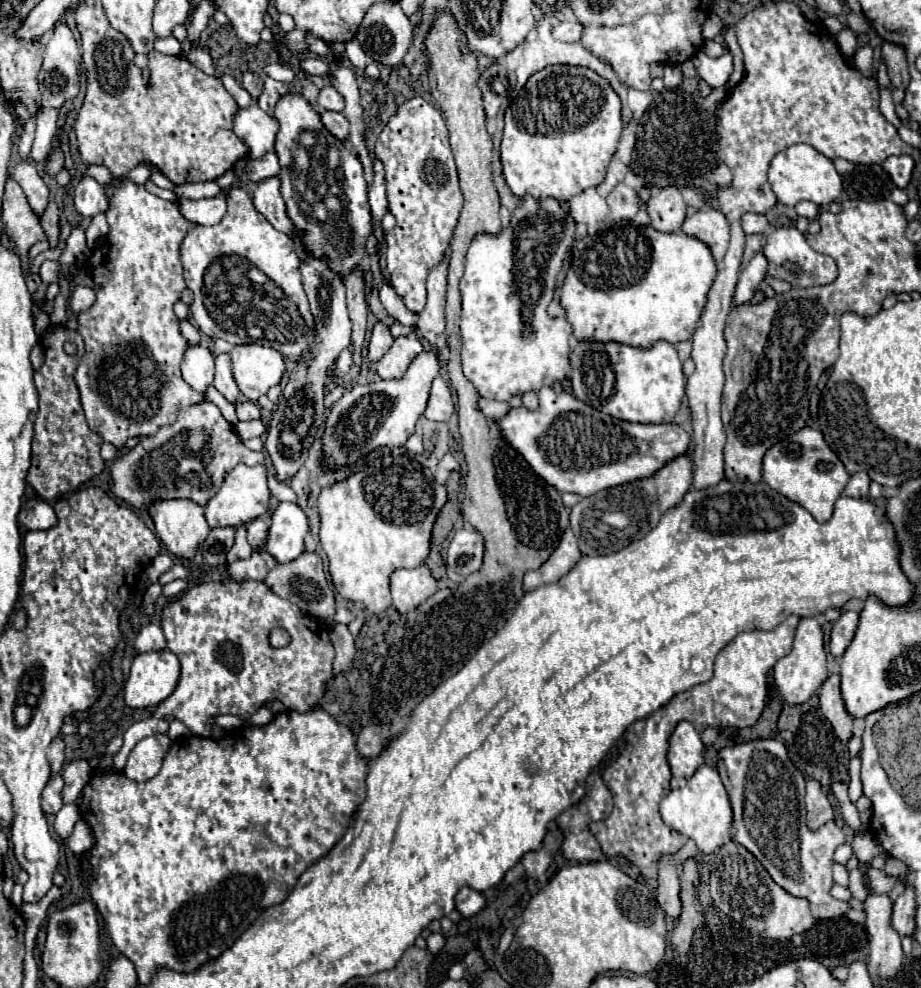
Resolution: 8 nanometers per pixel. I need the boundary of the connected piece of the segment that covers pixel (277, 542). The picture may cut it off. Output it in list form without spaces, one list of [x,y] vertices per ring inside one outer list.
[[[279,502],[271,516],[267,552],[281,564],[291,562],[303,552],[307,534],[309,522],[305,512],[293,502]]]

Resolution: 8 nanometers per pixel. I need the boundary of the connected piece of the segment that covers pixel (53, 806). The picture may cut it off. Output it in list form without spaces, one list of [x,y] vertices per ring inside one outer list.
[[[49,780],[43,790],[43,812],[45,814],[57,814],[61,810],[61,790],[63,780]]]

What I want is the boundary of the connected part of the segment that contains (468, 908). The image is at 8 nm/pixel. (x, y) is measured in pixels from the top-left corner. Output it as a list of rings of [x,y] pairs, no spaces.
[[[461,888],[455,896],[455,910],[461,912],[461,916],[473,916],[485,906],[485,896],[473,888]]]

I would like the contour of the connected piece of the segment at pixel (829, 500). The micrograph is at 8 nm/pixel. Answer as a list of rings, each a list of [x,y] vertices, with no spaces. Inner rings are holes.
[[[805,426],[787,440],[777,442],[765,454],[763,478],[773,490],[803,506],[817,522],[827,522],[833,516],[833,506],[843,494],[849,474],[845,472],[841,460],[833,454],[833,450],[829,450],[827,442],[821,438],[821,432]]]

